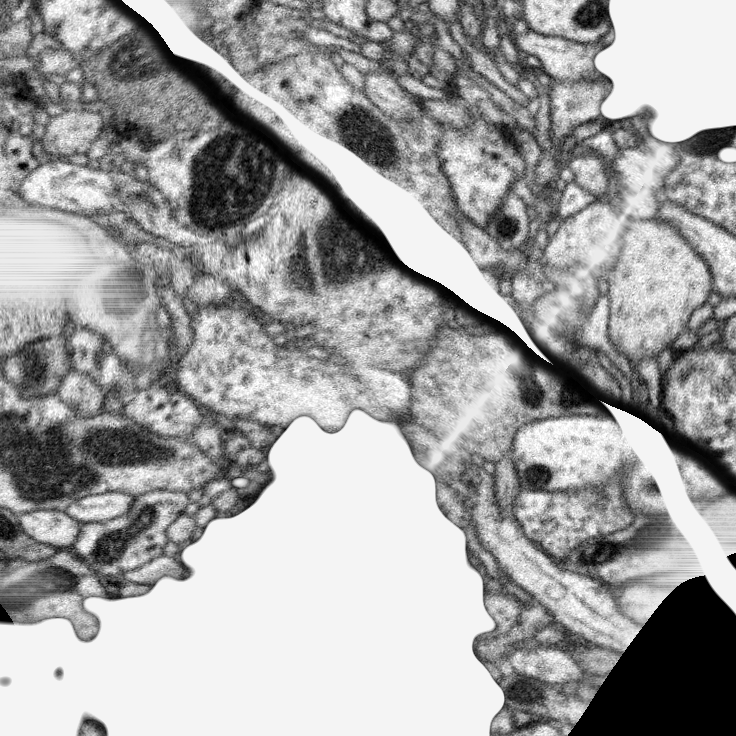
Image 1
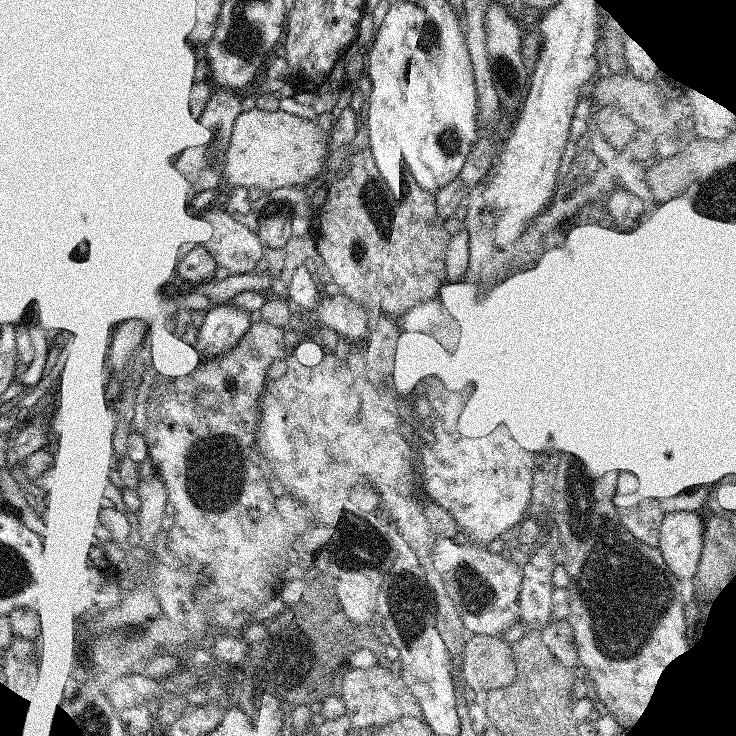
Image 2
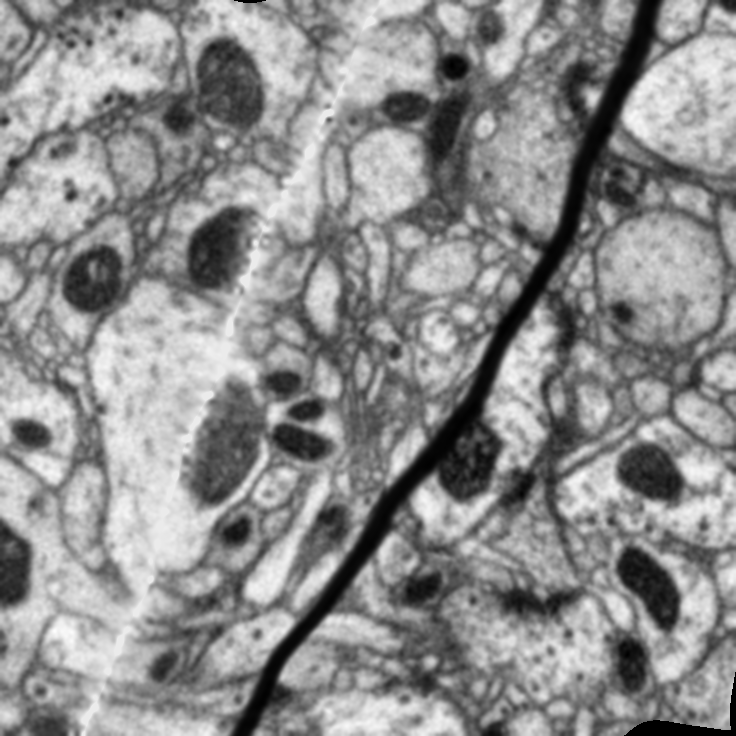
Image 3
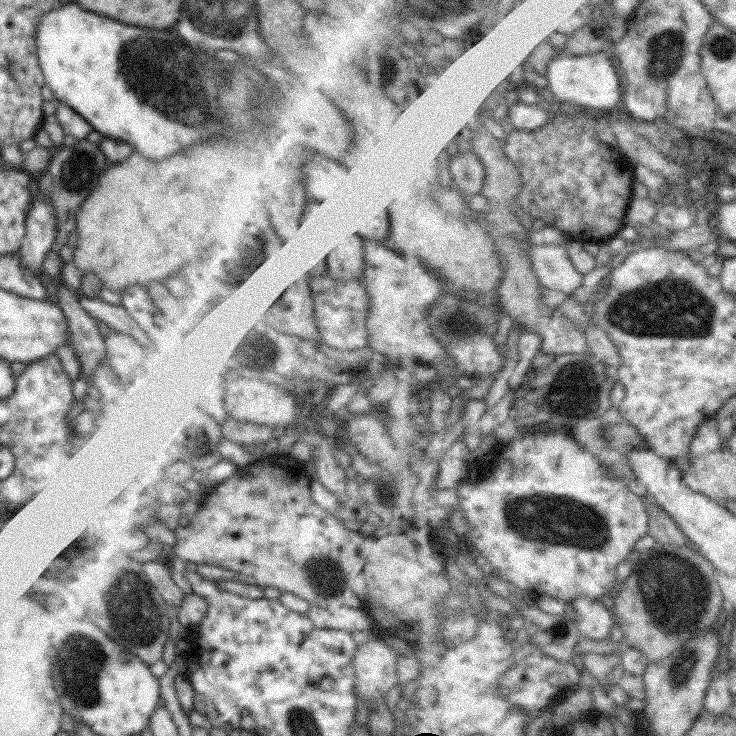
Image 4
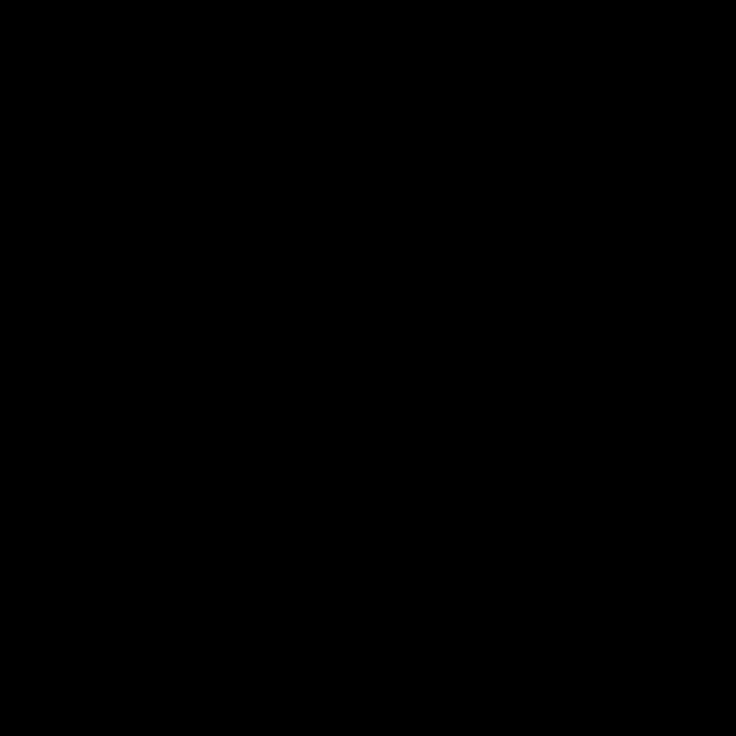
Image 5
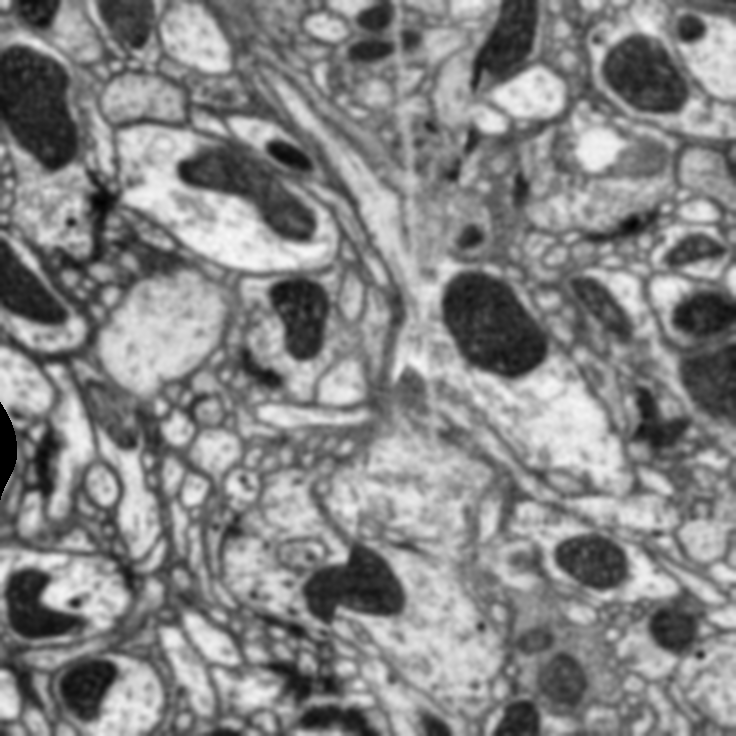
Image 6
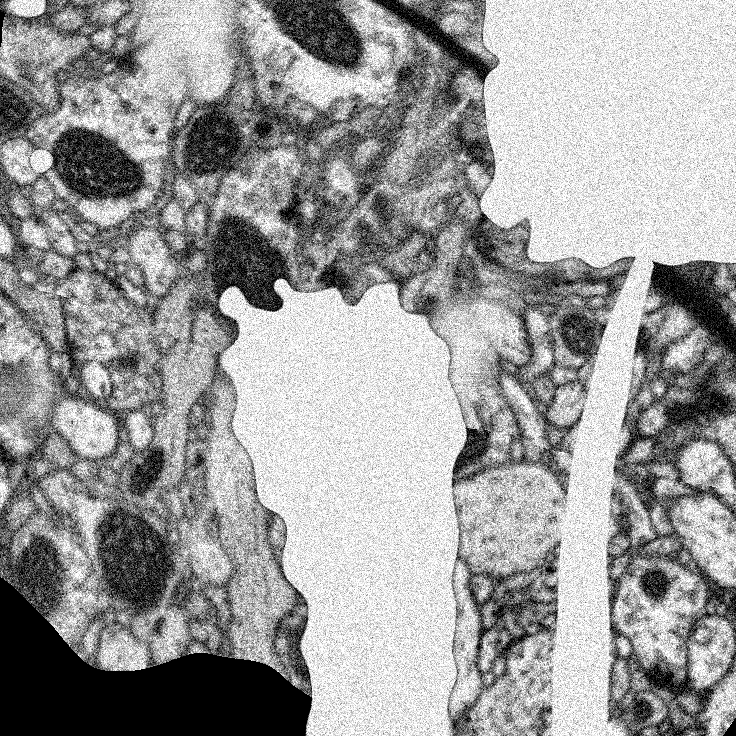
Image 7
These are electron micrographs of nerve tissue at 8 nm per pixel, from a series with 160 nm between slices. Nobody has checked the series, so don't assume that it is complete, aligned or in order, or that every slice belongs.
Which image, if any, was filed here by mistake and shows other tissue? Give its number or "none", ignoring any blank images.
3

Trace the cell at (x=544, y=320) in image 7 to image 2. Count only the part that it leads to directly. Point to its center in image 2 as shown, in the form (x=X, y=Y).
(x=220, y=331)

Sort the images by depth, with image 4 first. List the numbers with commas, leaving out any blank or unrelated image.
4, 7, 6, 2, 1

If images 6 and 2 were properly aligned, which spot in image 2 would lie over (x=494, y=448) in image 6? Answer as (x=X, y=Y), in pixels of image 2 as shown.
(x=419, y=457)

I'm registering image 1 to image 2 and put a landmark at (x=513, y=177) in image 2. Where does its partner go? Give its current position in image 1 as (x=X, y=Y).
(x=492, y=519)

